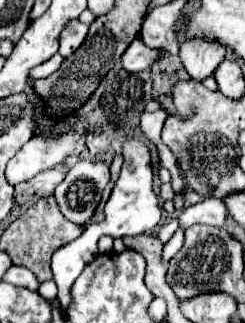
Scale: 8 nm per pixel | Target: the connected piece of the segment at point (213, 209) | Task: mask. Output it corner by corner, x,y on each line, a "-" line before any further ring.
204,198
198,204
192,204
182,210
180,214
180,226
188,228
192,224
210,224
216,228
224,228
224,220
228,216
228,210
222,200
216,198

